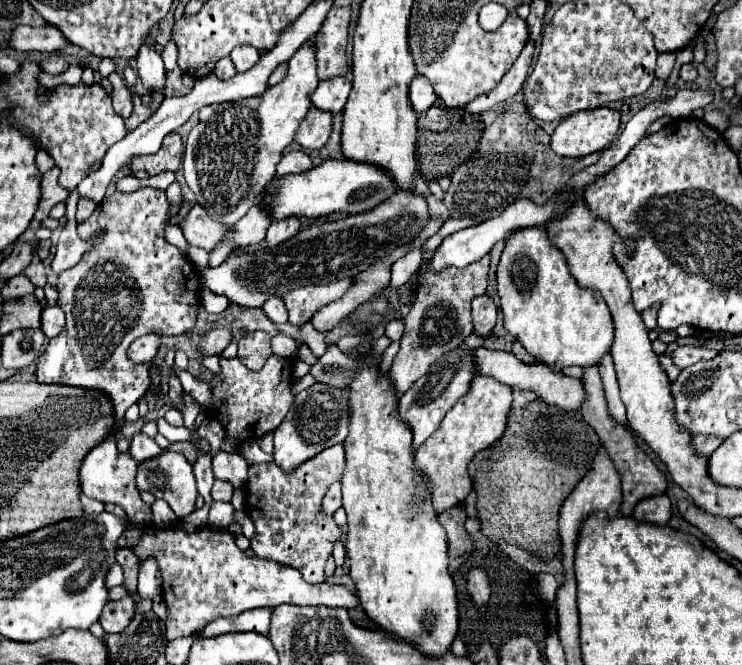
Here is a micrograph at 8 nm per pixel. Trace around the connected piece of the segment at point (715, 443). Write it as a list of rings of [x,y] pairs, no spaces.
[[[706,436],[692,438],[692,448],[698,456],[710,456],[720,444],[722,444],[720,438],[706,438]]]

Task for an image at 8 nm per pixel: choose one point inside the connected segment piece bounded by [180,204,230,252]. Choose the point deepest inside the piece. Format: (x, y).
(200, 230)

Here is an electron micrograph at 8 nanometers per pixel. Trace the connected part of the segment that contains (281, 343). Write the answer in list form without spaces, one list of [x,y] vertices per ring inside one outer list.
[[[278,334],[272,338],[272,352],[278,356],[286,356],[286,358],[294,358],[296,356],[296,342],[290,336]]]

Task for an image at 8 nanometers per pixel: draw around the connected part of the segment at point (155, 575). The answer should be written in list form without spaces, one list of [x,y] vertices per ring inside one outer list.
[[[148,556],[146,560],[140,562],[138,592],[142,598],[154,598],[162,592],[160,584],[162,584],[162,576],[158,572],[158,564],[156,564],[156,560],[152,560],[152,556]]]

